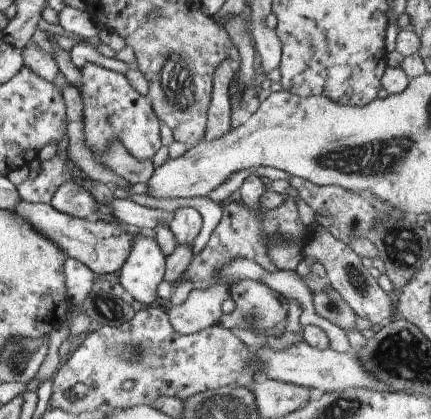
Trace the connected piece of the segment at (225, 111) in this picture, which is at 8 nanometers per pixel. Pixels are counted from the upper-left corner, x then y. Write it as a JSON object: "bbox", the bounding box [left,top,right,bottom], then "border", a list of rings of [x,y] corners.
{"bbox":[202,57,233,142],"border":[[[231,57],[223,58],[223,62],[219,62],[217,68],[213,70],[212,93],[207,107],[207,124],[202,138],[205,142],[227,134],[230,129],[229,82],[233,76],[230,63]]]}

